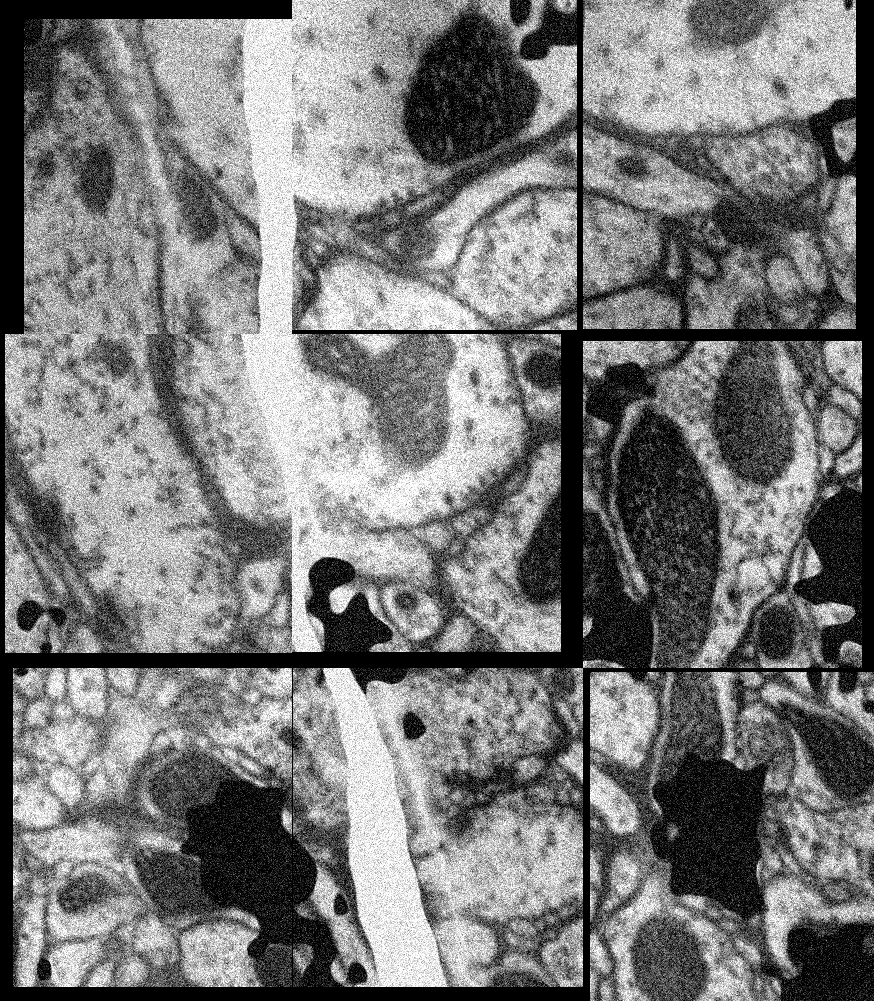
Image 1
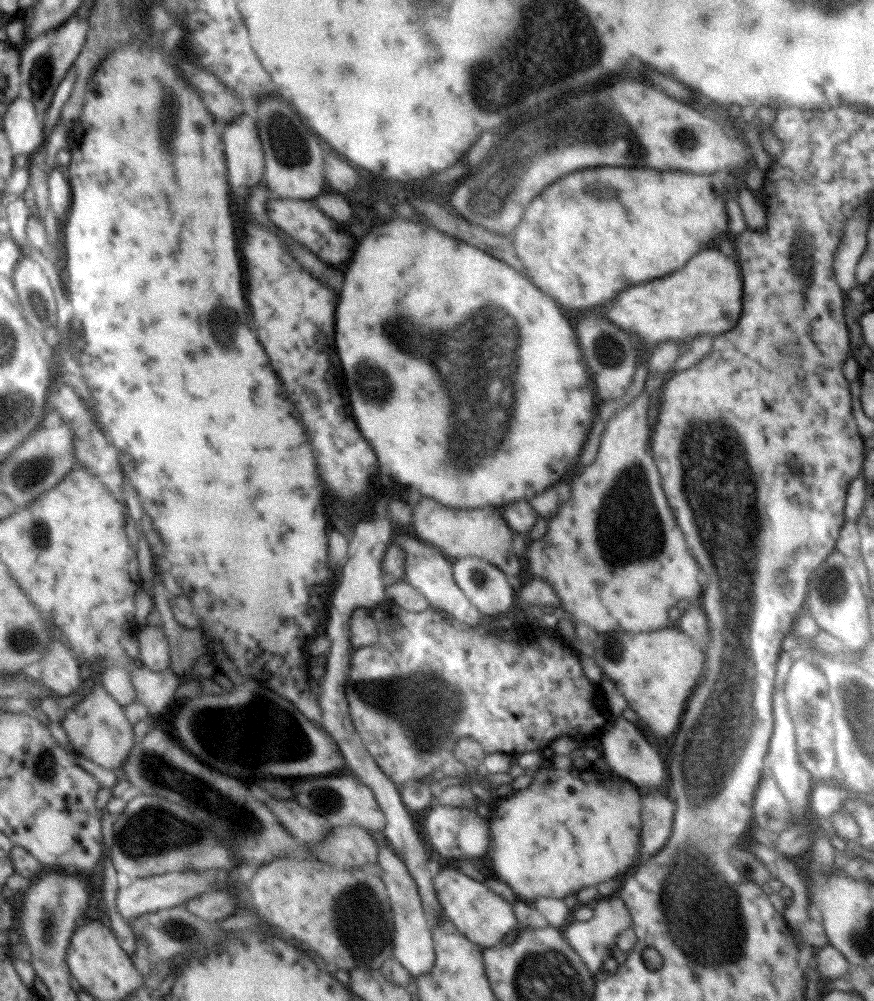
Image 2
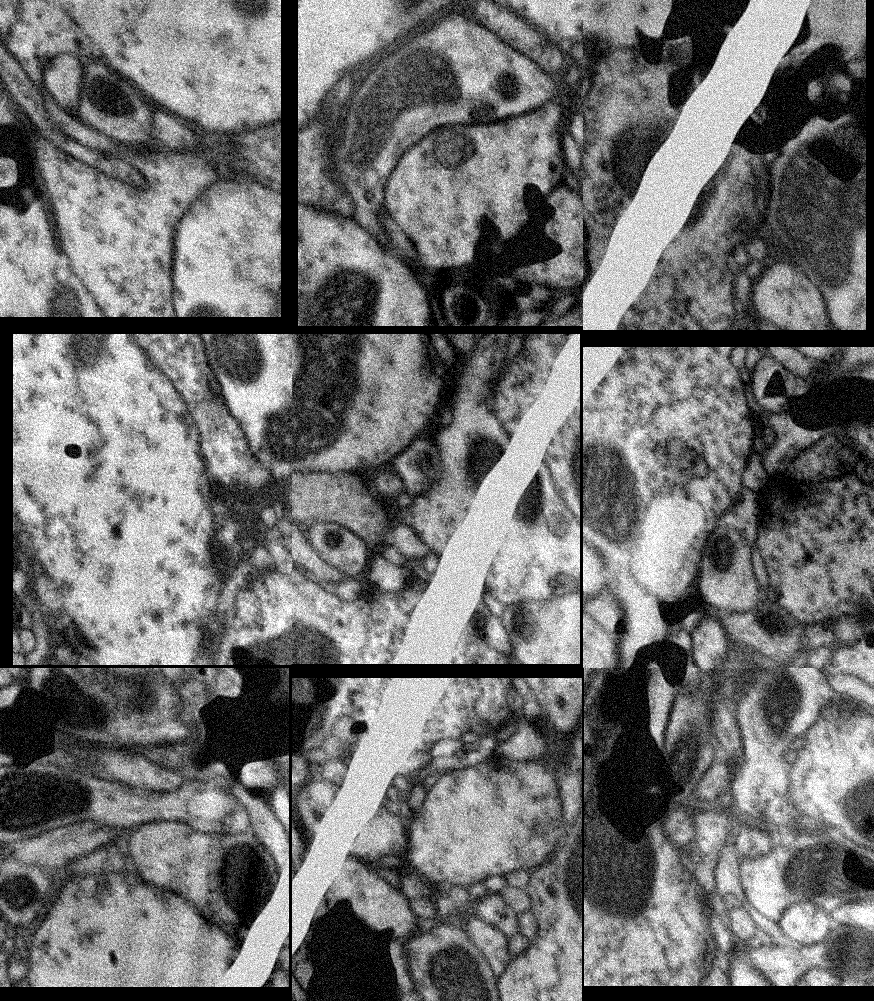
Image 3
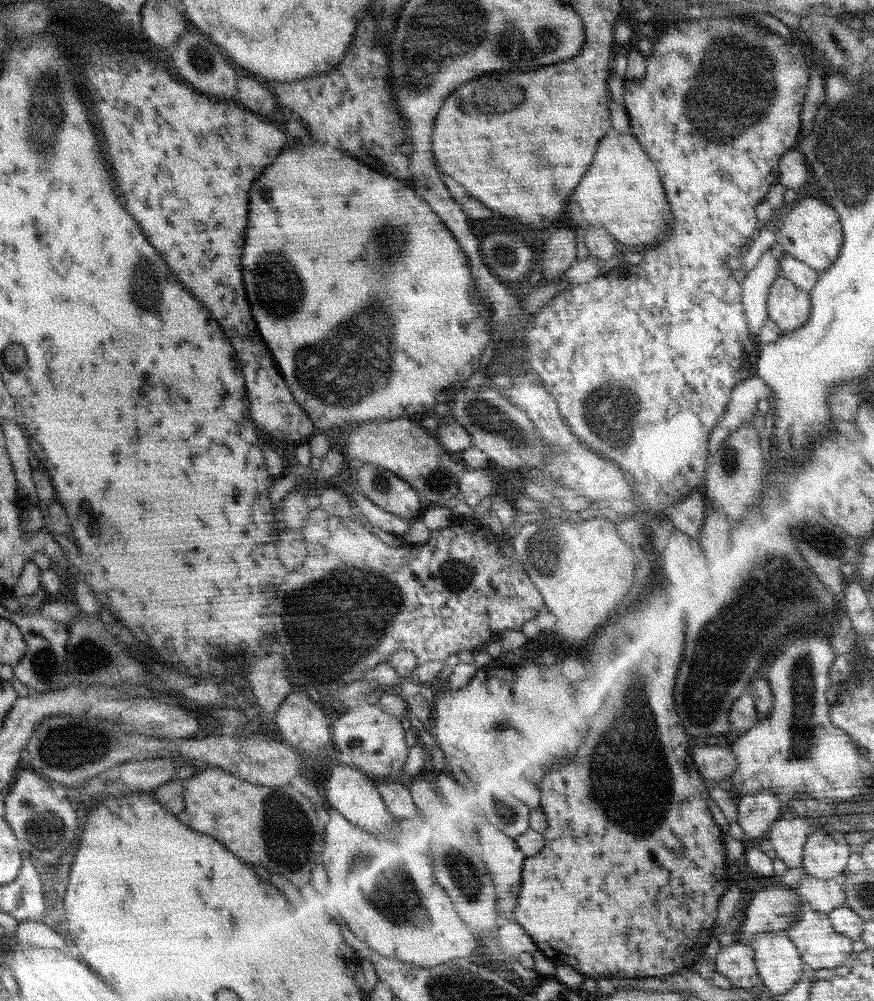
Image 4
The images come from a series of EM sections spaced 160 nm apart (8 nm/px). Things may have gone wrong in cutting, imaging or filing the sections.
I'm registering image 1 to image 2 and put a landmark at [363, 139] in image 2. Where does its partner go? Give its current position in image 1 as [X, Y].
[310, 179]

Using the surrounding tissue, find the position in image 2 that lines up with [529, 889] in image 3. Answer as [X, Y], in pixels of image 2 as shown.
[623, 899]

